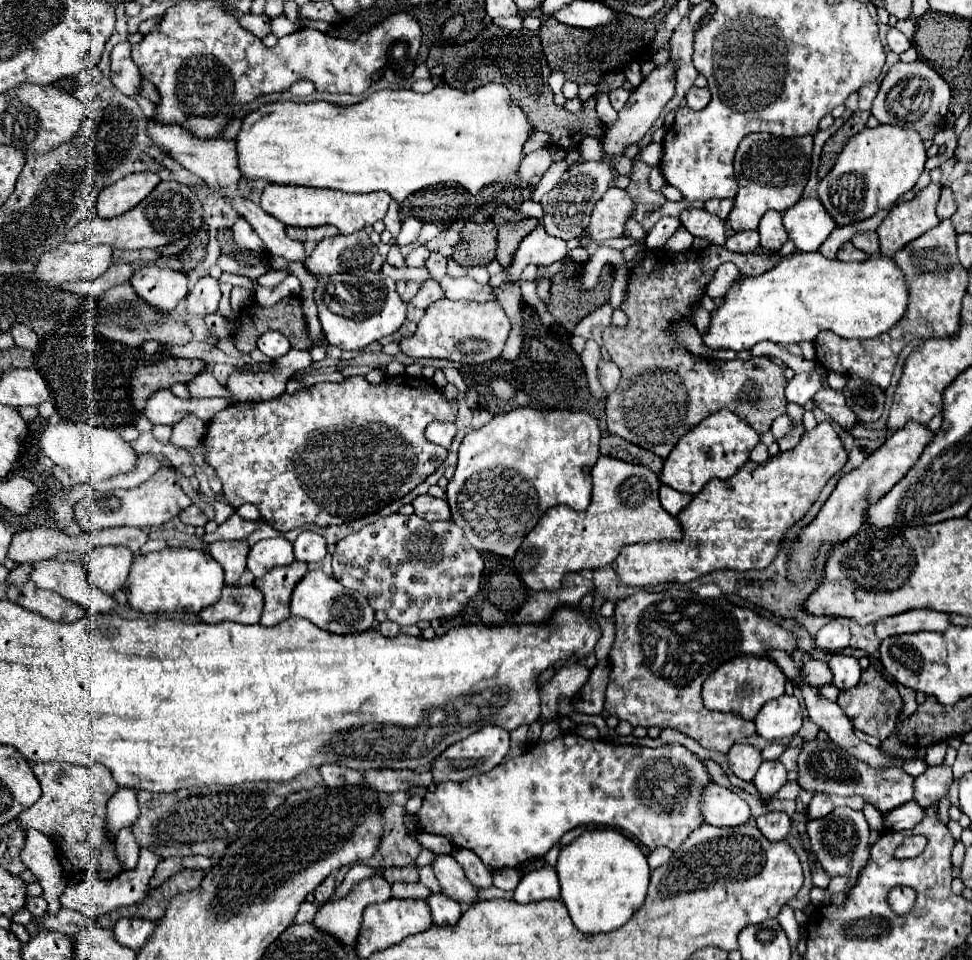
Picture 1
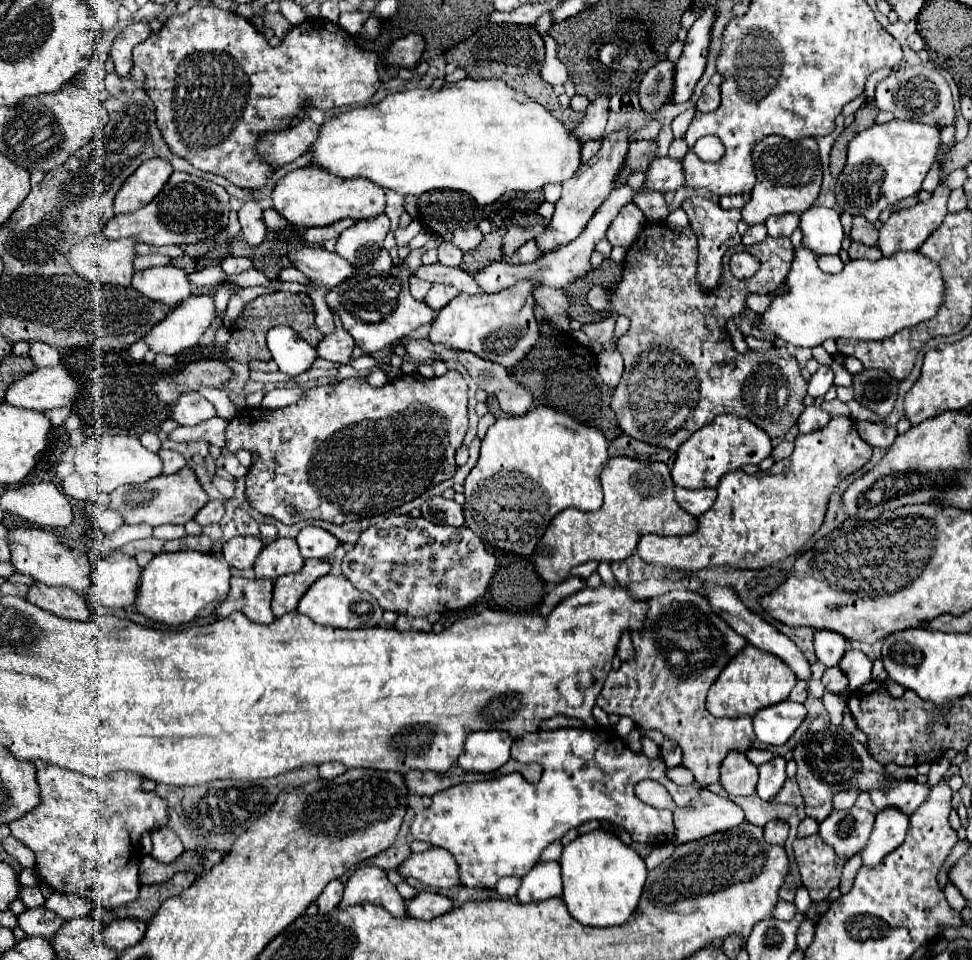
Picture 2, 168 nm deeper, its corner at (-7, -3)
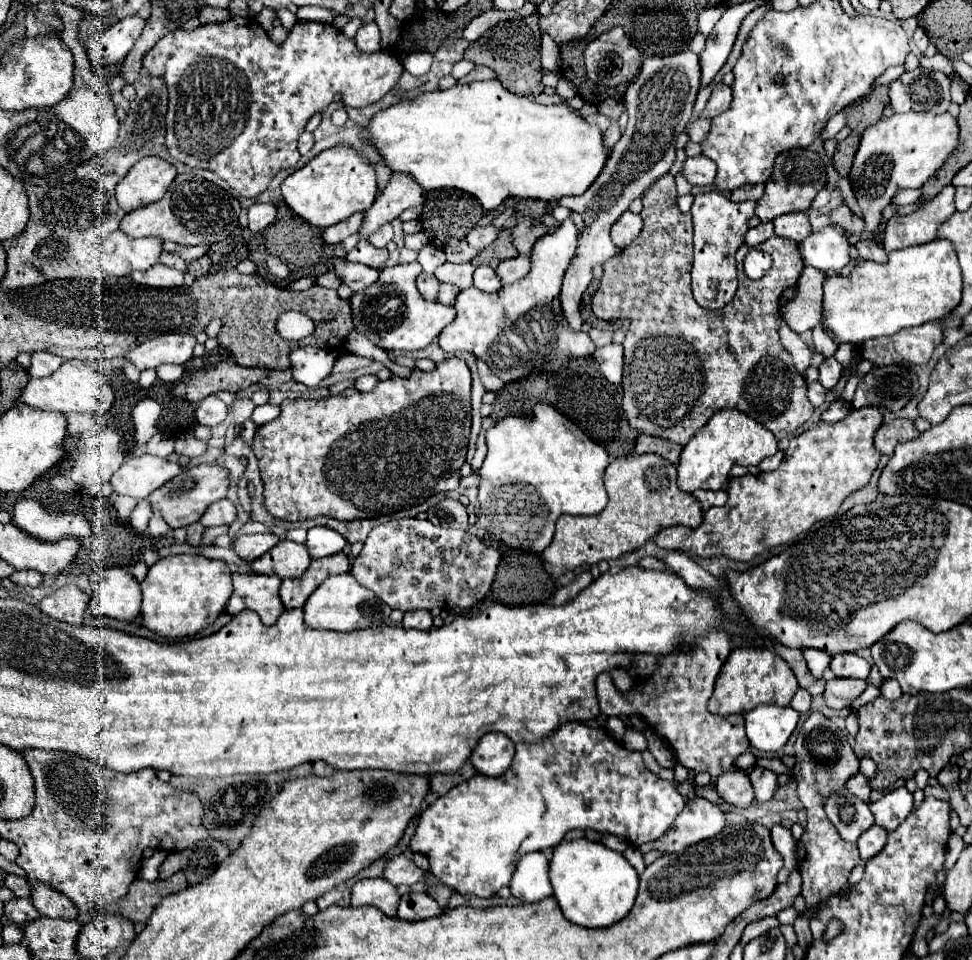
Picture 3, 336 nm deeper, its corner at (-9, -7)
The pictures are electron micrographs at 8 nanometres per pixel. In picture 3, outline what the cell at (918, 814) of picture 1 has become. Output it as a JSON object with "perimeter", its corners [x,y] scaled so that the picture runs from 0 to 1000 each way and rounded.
{"perimeter":[[[898,860],[892,869],[888,869],[888,873],[882,877],[884,888],[886,888],[886,896],[896,896],[900,894],[913,879],[913,865],[906,865],[906,860]]]}

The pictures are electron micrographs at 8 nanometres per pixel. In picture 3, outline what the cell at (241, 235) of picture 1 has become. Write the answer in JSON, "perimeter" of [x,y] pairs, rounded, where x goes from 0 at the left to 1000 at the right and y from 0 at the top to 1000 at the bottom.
{"perimeter":[[[262,210],[260,215],[256,215],[256,221],[254,221],[256,240],[258,240],[258,242],[269,242],[269,240],[273,240],[273,238],[283,229],[283,223],[285,223],[285,217],[283,217],[281,213]]]}

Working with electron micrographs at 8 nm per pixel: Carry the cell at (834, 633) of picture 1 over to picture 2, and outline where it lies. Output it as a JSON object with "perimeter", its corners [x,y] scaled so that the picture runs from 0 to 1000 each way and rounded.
{"perimeter":[[[845,656],[845,658],[841,658],[841,660],[836,663],[836,673],[838,673],[841,688],[843,688],[849,696],[855,696],[855,694],[861,694],[863,688],[865,688],[865,683],[869,681],[871,667],[865,665],[865,660]]]}

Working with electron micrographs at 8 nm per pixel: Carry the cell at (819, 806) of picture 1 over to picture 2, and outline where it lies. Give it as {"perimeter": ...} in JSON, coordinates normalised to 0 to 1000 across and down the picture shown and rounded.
{"perimeter":[[[869,823],[869,825],[859,827],[859,831],[857,831],[857,840],[859,840],[859,842],[876,842],[876,840],[880,838],[884,825],[886,825],[886,823]]]}

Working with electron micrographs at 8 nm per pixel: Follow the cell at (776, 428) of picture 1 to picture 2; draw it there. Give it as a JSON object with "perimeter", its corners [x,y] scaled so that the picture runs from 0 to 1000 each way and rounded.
{"perimeter":[[[830,423],[828,429],[824,431],[824,435],[820,438],[820,446],[822,446],[824,452],[826,452],[826,450],[830,452],[830,450],[836,450],[836,448],[847,446],[853,438],[855,438],[853,429],[845,427],[843,423]]]}

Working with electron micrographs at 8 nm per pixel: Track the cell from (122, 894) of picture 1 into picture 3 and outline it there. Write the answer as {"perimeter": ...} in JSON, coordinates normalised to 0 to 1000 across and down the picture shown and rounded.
{"perimeter":[[[32,919],[32,923],[34,923],[32,940],[44,954],[65,958],[77,958],[81,954],[81,946],[67,931],[61,931],[59,927],[44,923],[40,919]]]}

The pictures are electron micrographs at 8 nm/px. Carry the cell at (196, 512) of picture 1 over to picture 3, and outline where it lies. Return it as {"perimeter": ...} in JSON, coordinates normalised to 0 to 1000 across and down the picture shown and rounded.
{"perimeter":[[[234,519],[225,521],[225,523],[219,523],[213,533],[207,538],[207,546],[211,550],[215,548],[236,548],[240,542],[242,542],[242,527],[240,523],[236,523]]]}

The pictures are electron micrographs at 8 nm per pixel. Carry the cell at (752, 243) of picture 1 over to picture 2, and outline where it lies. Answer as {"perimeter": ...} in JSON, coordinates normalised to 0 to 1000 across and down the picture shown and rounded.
{"perimeter":[[[787,233],[771,235],[771,240],[764,244],[764,254],[766,254],[766,256],[773,256],[773,254],[777,254],[777,252],[783,252],[787,246],[789,246]]]}

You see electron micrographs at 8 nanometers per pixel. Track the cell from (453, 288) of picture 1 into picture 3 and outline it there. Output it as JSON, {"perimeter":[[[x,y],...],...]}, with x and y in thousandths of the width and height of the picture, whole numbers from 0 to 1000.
{"perimeter":[[[458,273],[456,277],[452,277],[448,281],[448,290],[452,294],[468,296],[474,302],[478,302],[478,300],[487,298],[487,281],[489,279],[483,273],[480,275],[462,275],[462,273]]]}

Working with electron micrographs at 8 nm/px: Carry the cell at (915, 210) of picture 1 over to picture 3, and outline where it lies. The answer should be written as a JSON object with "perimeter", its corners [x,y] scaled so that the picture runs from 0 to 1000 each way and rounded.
{"perimeter":[[[972,194],[960,208],[952,210],[943,221],[933,225],[919,225],[910,235],[910,263],[945,256],[962,250],[966,233],[970,233],[983,219],[983,194]]]}

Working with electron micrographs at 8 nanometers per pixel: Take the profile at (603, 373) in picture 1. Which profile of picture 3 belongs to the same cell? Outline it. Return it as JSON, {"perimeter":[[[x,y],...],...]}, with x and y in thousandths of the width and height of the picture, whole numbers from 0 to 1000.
{"perimeter":[[[627,358],[627,360],[614,363],[610,373],[614,375],[620,392],[629,400],[639,400],[639,390],[641,390],[641,360],[639,358]]]}

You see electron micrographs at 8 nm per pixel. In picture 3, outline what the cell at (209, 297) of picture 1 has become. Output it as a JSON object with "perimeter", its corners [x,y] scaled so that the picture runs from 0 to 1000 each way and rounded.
{"perimeter":[[[186,346],[168,348],[143,358],[139,365],[129,369],[129,375],[137,377],[143,385],[162,383],[170,377],[188,379],[199,371],[199,363],[201,363],[199,348],[186,348]]]}

